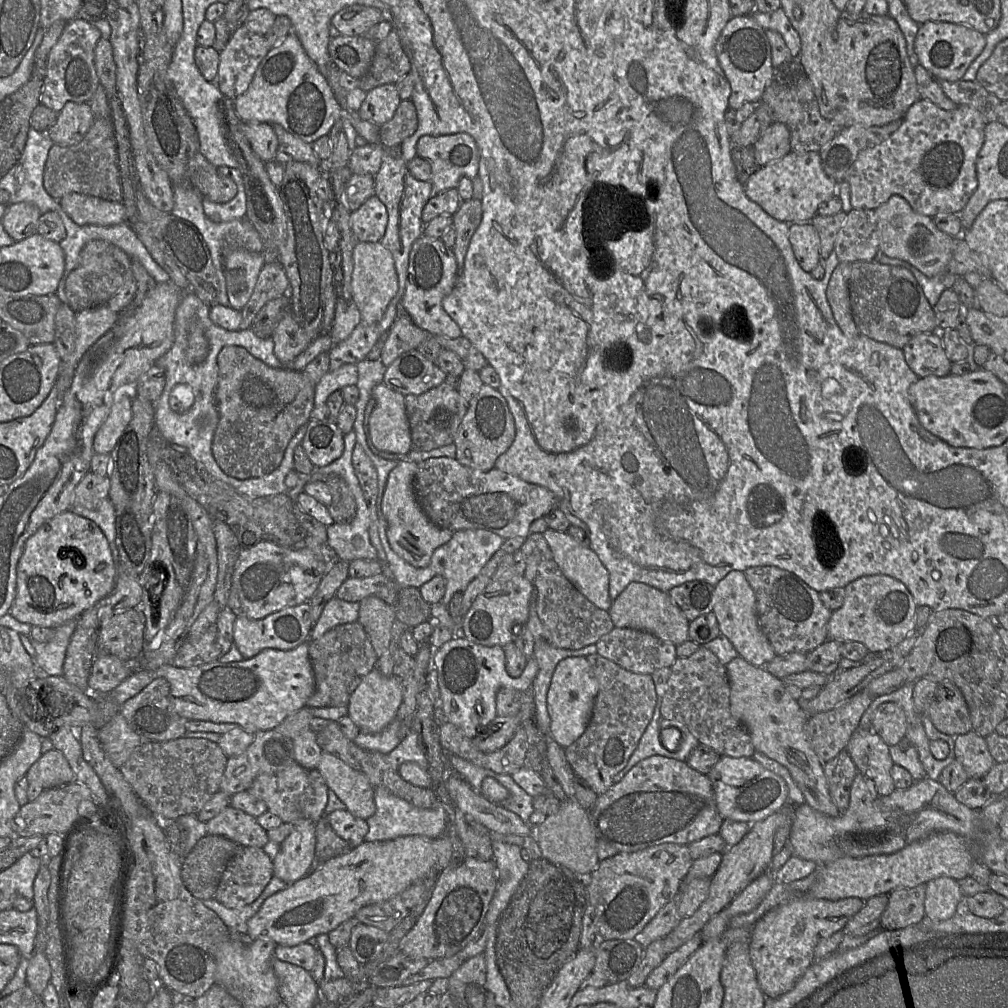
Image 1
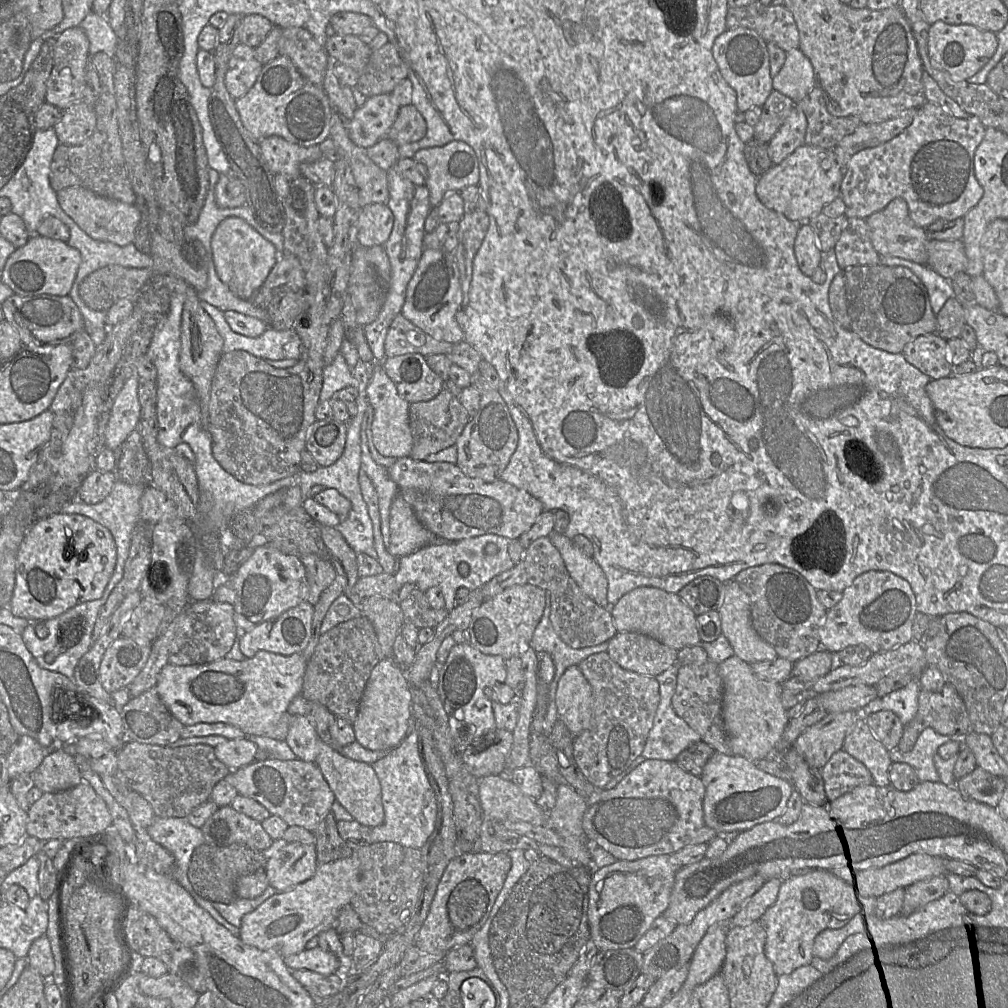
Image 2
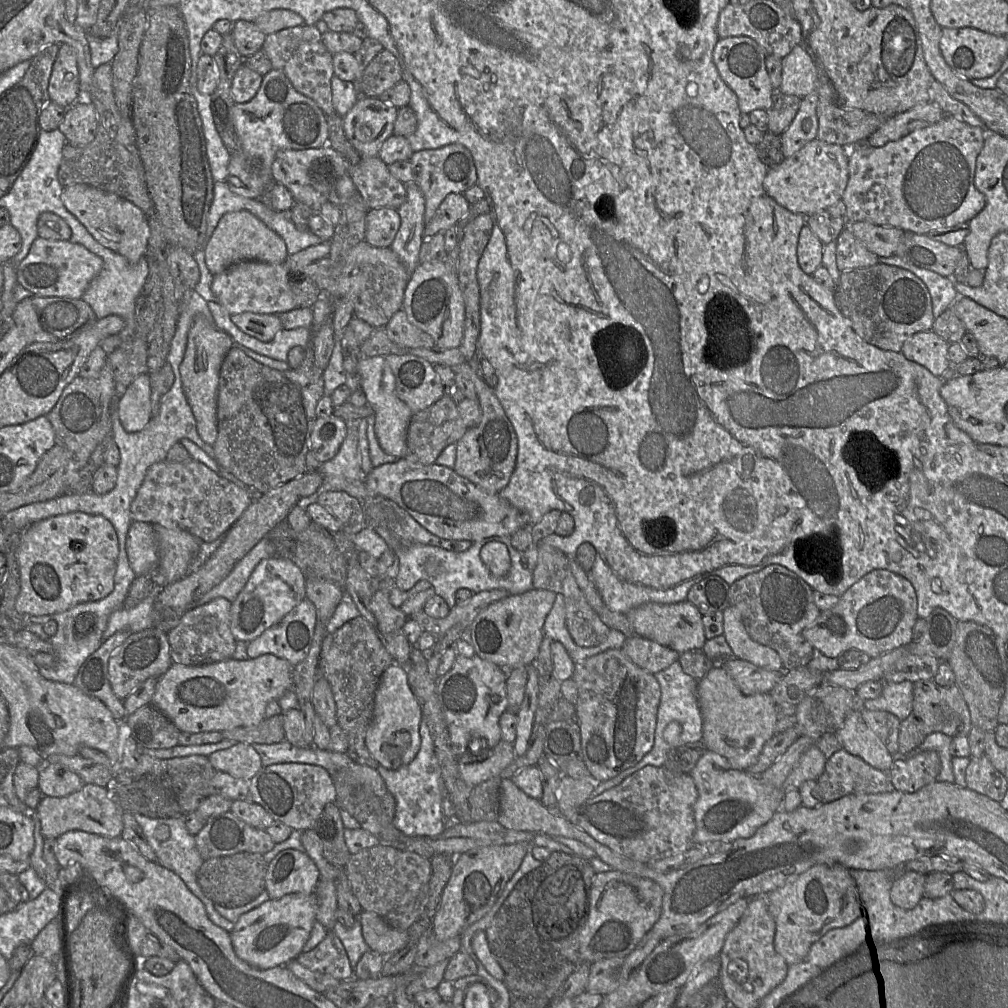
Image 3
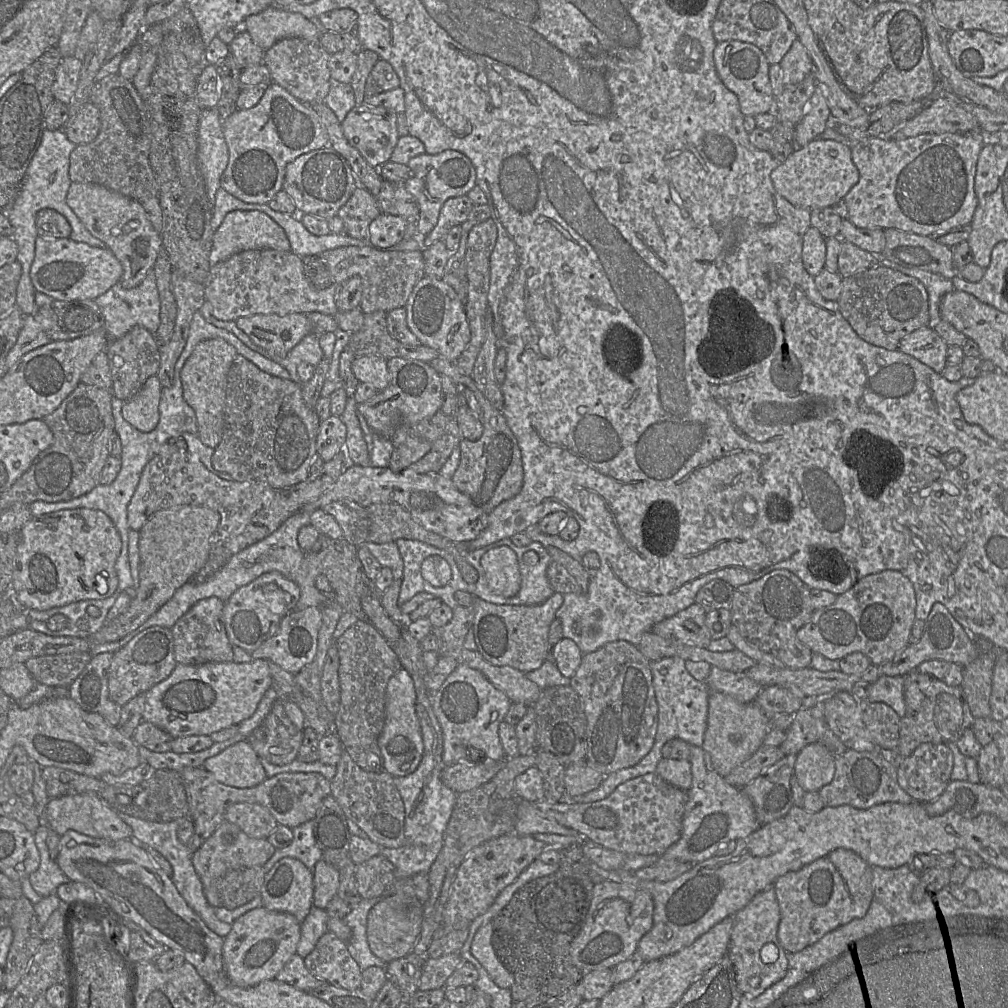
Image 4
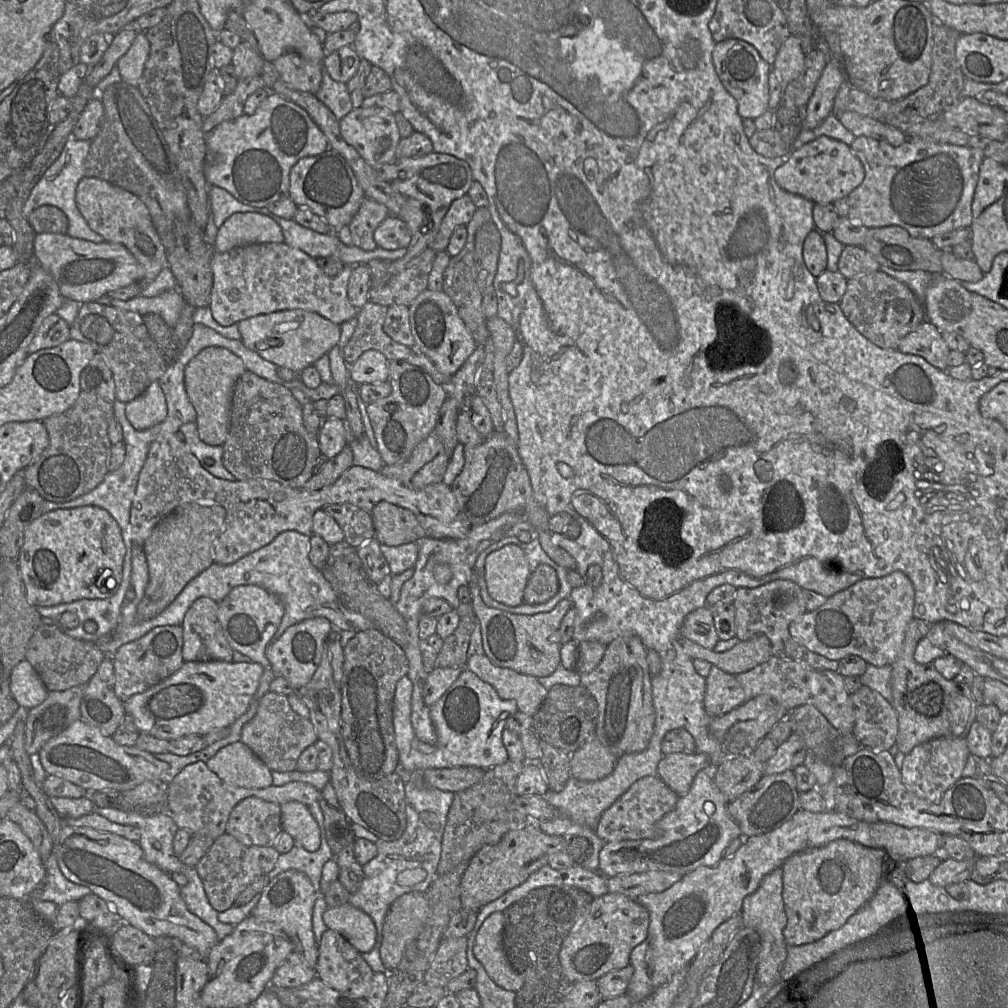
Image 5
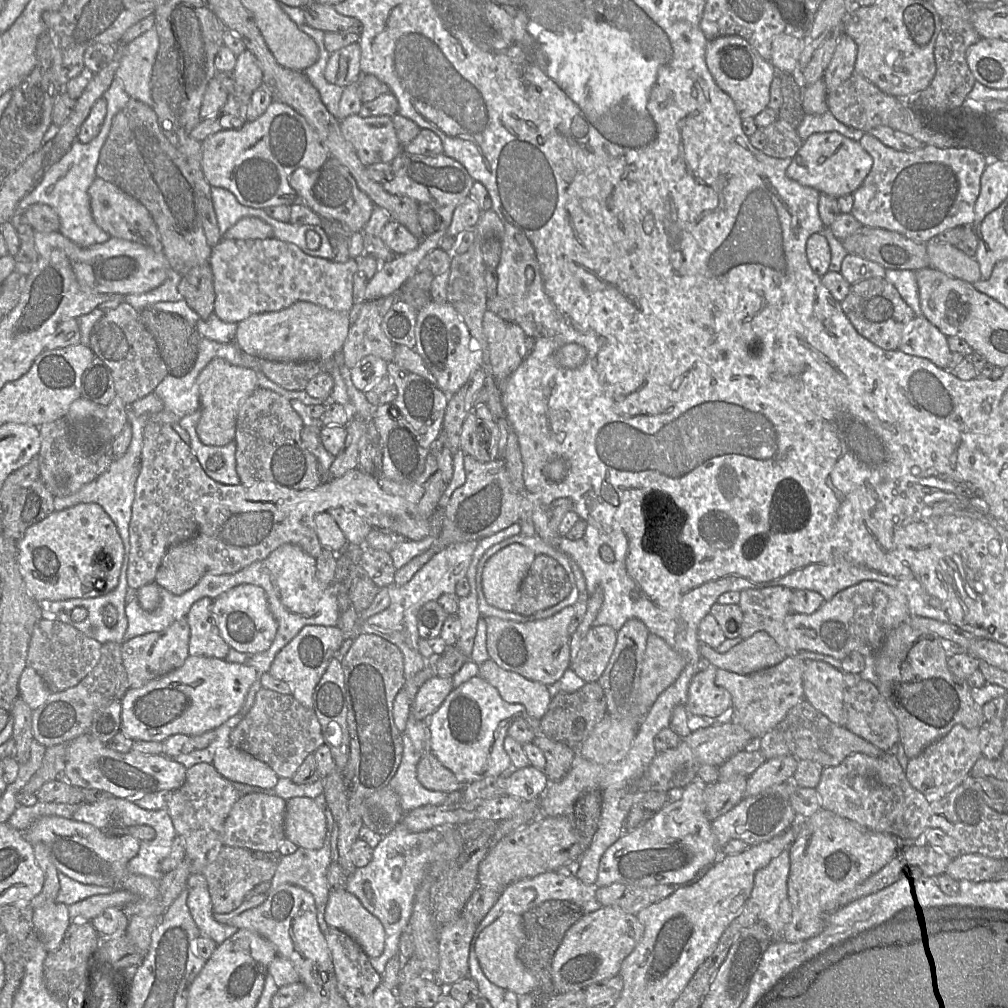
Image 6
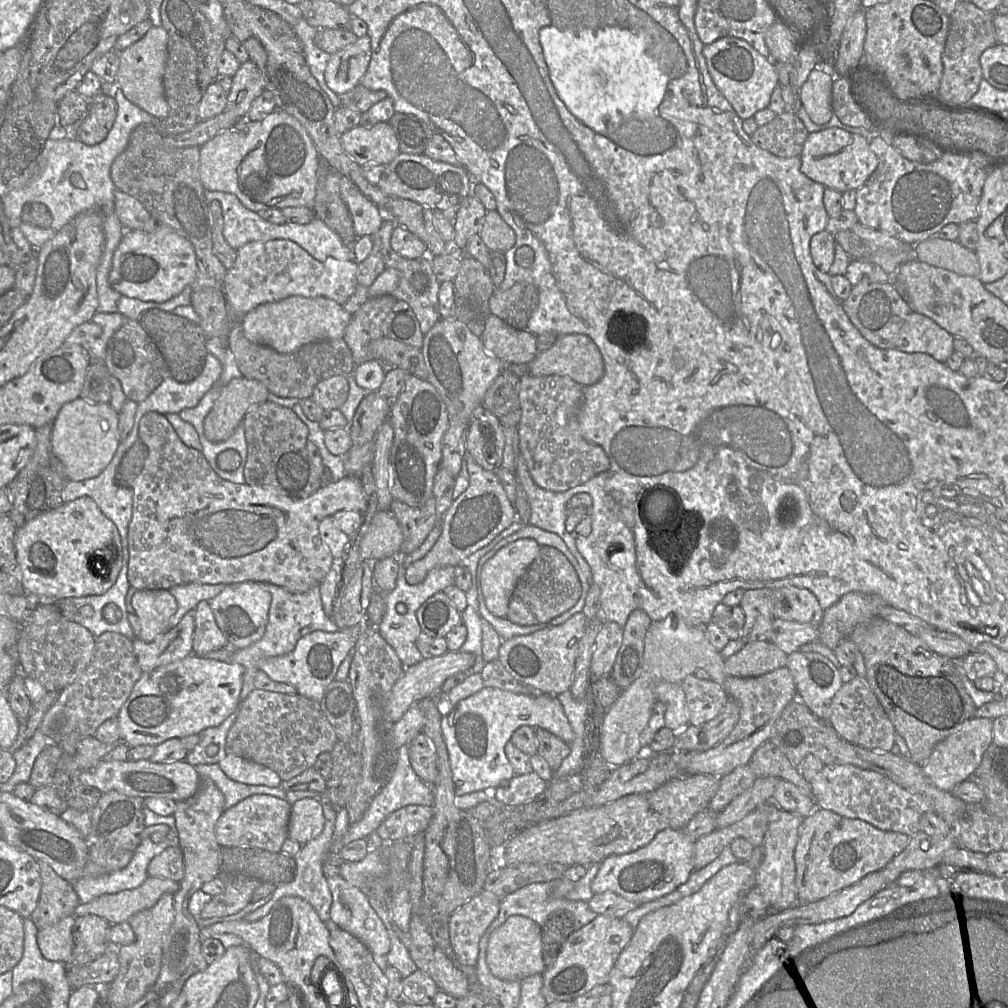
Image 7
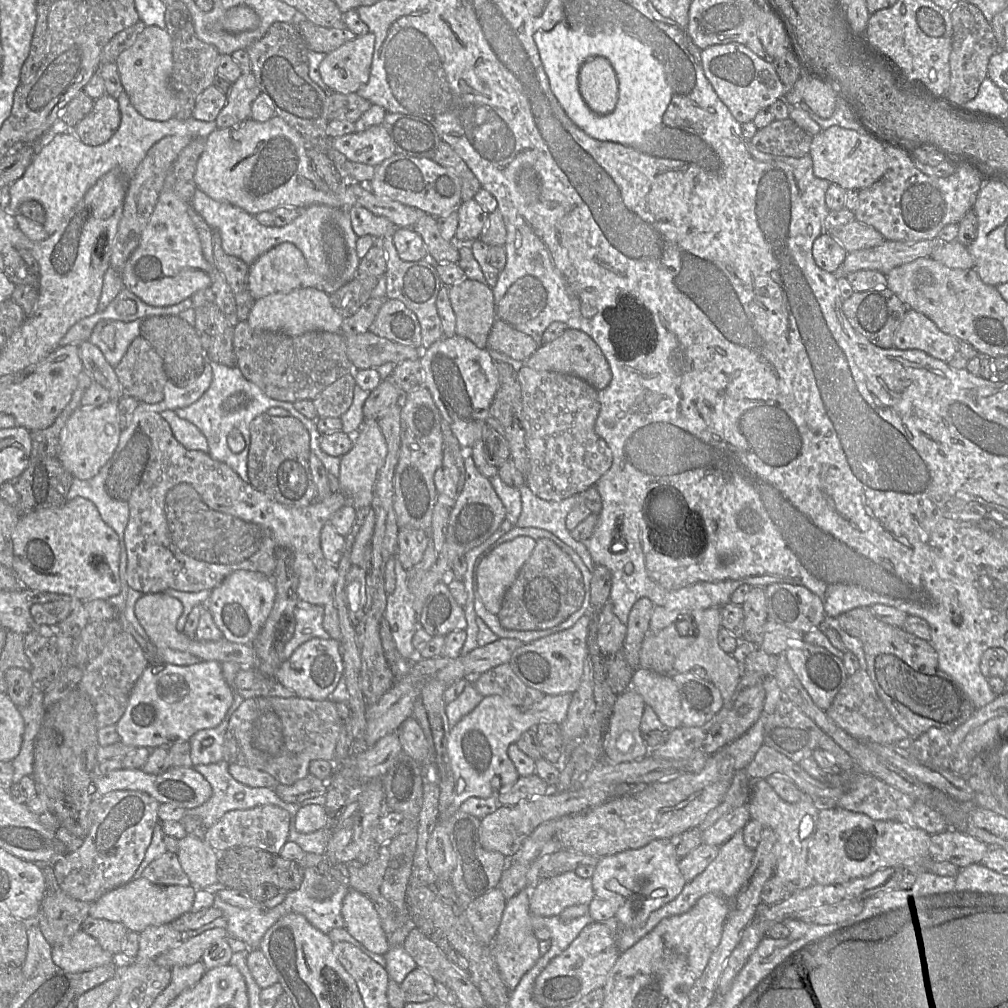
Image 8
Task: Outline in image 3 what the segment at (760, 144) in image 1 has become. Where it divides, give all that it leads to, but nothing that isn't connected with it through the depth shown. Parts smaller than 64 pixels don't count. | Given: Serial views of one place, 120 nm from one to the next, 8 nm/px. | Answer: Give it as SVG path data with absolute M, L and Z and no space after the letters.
M813 92L804 97L793 121L781 134L782 152L789 158L814 140L818 132L817 105L819 95Z

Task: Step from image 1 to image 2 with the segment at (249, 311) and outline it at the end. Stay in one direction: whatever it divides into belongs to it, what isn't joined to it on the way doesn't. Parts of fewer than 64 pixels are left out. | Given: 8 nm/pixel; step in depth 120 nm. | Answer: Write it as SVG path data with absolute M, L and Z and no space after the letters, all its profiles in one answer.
M280 253L278 260L266 277L262 287L274 290L278 287L288 287L295 292L302 292L305 286L304 270L292 254Z

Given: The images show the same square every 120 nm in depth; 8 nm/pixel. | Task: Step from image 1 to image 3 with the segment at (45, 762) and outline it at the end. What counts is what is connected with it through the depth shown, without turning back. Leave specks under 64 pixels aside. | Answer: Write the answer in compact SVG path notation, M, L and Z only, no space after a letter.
M44 763L39 768L37 788L43 796L64 797L80 790L85 783L71 770L60 764Z

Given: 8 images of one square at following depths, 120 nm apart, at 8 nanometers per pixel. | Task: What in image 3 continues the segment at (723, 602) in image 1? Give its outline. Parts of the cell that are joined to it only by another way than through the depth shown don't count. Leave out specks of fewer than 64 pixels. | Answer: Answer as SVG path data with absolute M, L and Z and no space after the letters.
M732 605L723 610L723 635L732 649L733 657L767 670L783 671L779 654L772 648L751 639L739 610Z

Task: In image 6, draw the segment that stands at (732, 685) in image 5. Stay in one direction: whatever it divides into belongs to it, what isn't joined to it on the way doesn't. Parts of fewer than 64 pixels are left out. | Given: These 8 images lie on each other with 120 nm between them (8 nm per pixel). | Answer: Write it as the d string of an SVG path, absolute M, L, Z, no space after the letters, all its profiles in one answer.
M710 665L692 678L686 704L688 716L697 715L708 721L718 721L730 712L732 697L725 688L716 684L717 669Z

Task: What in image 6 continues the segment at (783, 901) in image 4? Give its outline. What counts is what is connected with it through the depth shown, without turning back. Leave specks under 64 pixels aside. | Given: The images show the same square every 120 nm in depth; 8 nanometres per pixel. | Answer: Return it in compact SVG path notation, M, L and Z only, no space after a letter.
M825 809L797 820L797 825L796 838L789 847L791 919L782 937L790 943L819 934L827 917L841 907L841 897L883 868L904 844L895 836L871 831Z

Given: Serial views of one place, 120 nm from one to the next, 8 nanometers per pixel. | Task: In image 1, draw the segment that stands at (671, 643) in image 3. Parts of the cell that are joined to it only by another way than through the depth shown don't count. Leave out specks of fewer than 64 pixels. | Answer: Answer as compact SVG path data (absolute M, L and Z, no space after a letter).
M629 583L622 593L613 600L608 613L616 628L647 631L676 646L689 640L689 621L680 608L671 600L668 593L645 583Z

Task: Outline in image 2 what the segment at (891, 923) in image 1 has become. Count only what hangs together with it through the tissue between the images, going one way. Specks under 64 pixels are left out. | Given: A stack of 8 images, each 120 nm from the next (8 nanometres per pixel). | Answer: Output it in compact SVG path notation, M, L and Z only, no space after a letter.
M938 875L917 881L905 888L901 915L909 915L923 905L942 897L949 891L946 875Z

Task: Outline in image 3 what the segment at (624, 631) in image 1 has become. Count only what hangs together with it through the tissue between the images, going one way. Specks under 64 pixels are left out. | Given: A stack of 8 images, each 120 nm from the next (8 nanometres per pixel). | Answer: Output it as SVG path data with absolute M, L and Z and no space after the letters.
M638 635L627 637L621 650L633 663L652 674L678 661L680 654Z

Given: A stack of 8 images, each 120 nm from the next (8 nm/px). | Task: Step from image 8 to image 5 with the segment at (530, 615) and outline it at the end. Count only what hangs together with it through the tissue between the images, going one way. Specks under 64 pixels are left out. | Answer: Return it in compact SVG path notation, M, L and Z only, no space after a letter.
M540 564L530 573L523 601L536 605L545 603L553 598L559 590L559 580L554 568L547 564Z

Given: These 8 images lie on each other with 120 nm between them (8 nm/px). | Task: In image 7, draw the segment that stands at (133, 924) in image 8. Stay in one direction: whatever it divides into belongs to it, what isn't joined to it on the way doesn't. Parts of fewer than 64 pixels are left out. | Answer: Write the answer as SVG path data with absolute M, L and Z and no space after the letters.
M148 877L139 887L115 894L105 894L76 907L74 916L96 915L111 925L128 921L134 914L153 907L165 893L175 894L179 883L170 879Z

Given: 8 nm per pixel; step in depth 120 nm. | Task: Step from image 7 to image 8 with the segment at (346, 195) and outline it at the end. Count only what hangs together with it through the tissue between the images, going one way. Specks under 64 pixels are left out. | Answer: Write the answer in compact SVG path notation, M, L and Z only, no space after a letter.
M361 206L351 207L349 216L353 231L358 237L369 235L381 239L386 235L393 235L398 228L387 218L377 216Z

